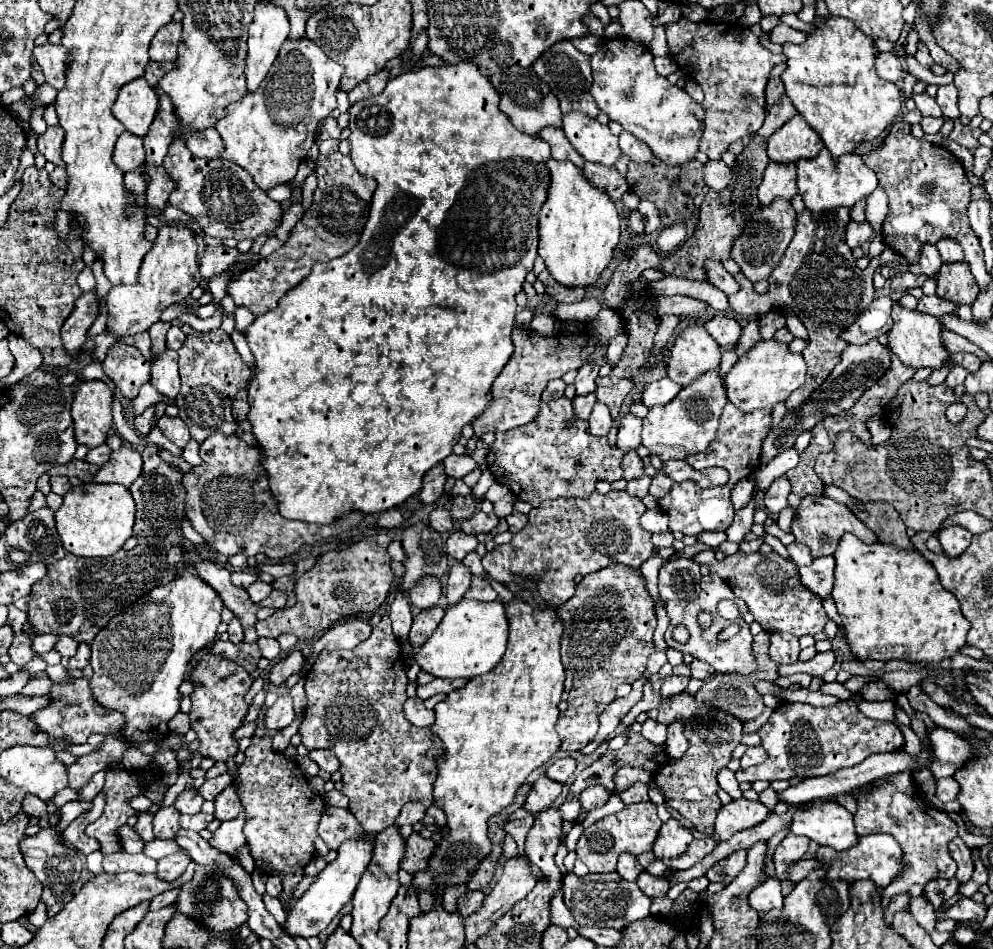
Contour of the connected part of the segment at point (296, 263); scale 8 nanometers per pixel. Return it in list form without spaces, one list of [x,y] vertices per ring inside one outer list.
[[[334,152],[330,156],[318,156],[316,178],[318,188],[312,206],[306,210],[304,218],[294,226],[288,242],[228,284],[226,292],[234,298],[236,306],[244,306],[256,316],[276,308],[276,302],[290,288],[302,282],[316,262],[330,262],[338,256],[344,256],[358,244],[368,220],[376,180],[360,176],[352,164],[352,158],[342,156],[340,152]]]

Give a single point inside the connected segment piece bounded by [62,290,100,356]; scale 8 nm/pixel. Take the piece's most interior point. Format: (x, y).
(75, 329)

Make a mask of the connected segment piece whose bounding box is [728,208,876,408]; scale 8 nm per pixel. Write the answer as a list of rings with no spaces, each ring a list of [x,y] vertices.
[[[808,208],[798,214],[796,234],[792,244],[786,248],[780,264],[770,274],[768,282],[770,288],[766,294],[756,294],[752,282],[742,274],[736,272],[734,278],[740,284],[740,290],[728,296],[730,310],[756,318],[764,316],[770,310],[784,310],[786,306],[794,310],[794,314],[802,320],[808,330],[810,344],[802,352],[808,364],[806,382],[802,388],[792,392],[786,400],[786,408],[796,408],[796,404],[804,402],[804,396],[810,396],[820,384],[830,376],[834,366],[840,362],[840,352],[848,346],[840,340],[840,332],[848,328],[856,320],[856,316],[874,300],[874,286],[872,274],[874,270],[860,270],[844,240],[846,226],[850,222],[848,208],[832,208],[828,212],[810,212]]]

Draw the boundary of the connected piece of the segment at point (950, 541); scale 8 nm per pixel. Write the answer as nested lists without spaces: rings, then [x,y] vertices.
[[[946,526],[938,532],[938,540],[944,548],[944,554],[950,558],[960,556],[968,548],[970,538],[972,538],[972,534],[962,526]]]

